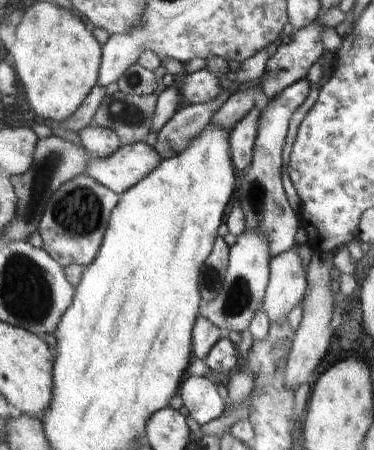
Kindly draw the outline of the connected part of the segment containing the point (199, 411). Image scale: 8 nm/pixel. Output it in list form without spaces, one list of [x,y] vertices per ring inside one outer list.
[[[190,376],[181,385],[178,395],[192,421],[205,426],[217,420],[226,410],[226,402],[222,401],[218,388],[204,376]]]

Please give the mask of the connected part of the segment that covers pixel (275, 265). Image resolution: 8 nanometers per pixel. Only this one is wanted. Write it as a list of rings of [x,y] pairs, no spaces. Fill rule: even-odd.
[[[295,245],[289,252],[273,258],[270,264],[269,285],[264,297],[264,308],[269,324],[287,320],[292,309],[303,300],[309,281],[301,264],[301,251]]]

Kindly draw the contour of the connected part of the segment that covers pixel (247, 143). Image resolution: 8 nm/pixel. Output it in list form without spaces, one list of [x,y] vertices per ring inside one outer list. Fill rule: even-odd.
[[[254,106],[230,134],[233,166],[239,172],[251,166],[253,149],[259,132],[260,112],[261,109]]]

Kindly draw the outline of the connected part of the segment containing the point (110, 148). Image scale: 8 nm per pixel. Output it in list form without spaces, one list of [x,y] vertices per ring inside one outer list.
[[[90,124],[78,134],[80,135],[79,145],[90,156],[106,159],[120,147],[117,133],[105,127]]]

